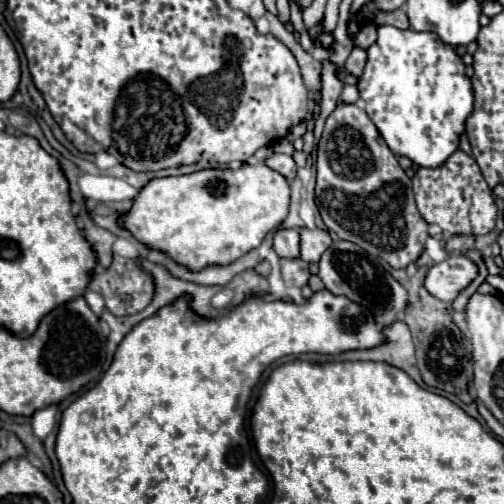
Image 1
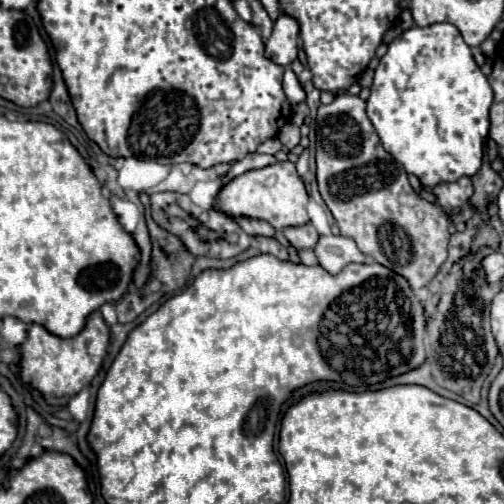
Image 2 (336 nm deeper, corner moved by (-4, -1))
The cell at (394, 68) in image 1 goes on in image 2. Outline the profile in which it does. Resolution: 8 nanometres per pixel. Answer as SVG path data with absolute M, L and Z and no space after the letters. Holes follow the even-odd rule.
M445 22L427 28L413 26L389 44L387 54L375 68L371 96L367 100L367 116L373 122L383 148L393 154L409 174L415 174L425 188L433 188L441 182L473 176L481 168L481 150L489 132L491 102L493 90L475 64L471 48L463 42L459 30Z

